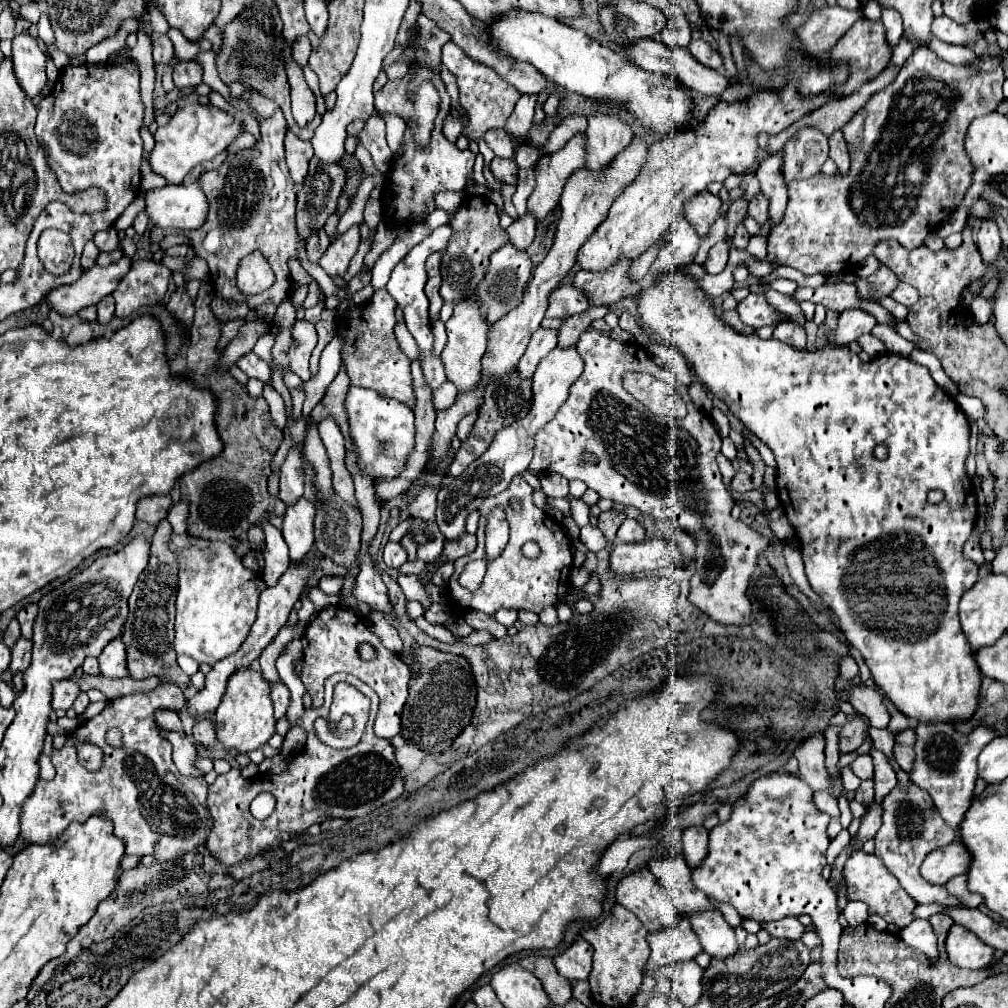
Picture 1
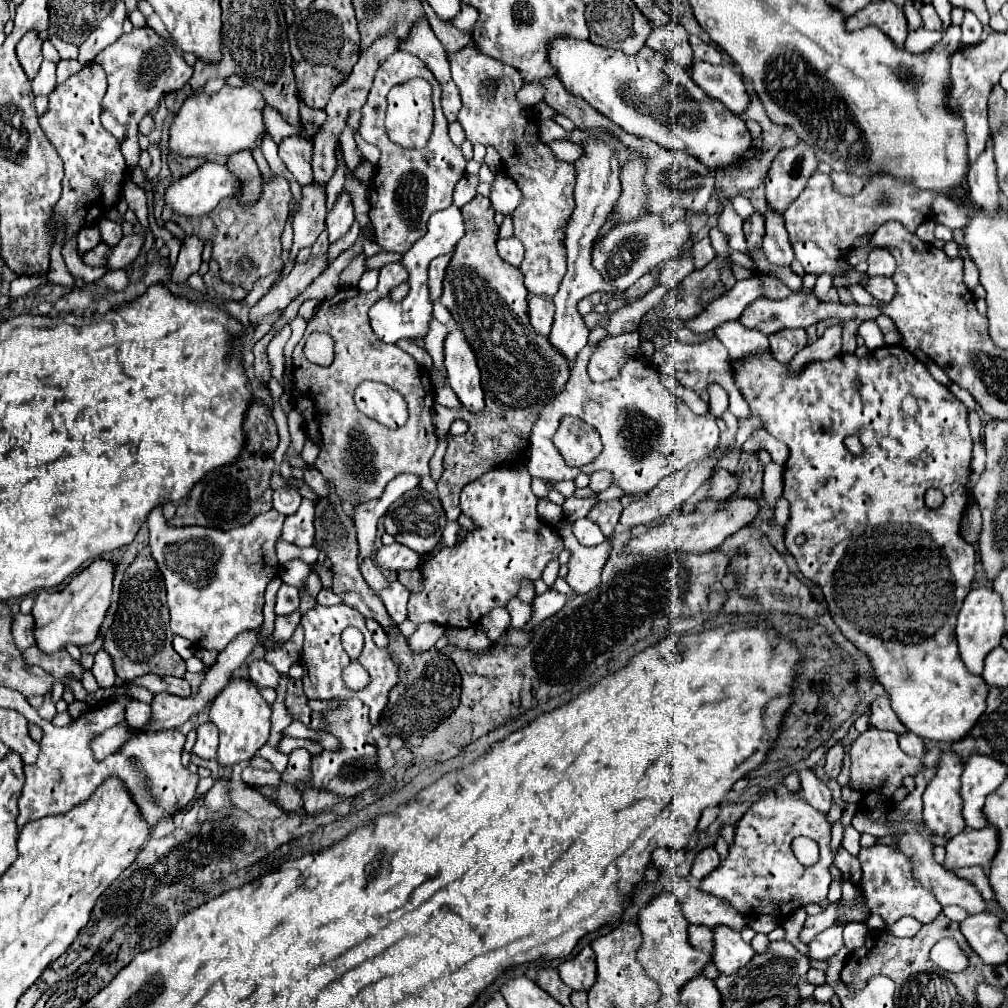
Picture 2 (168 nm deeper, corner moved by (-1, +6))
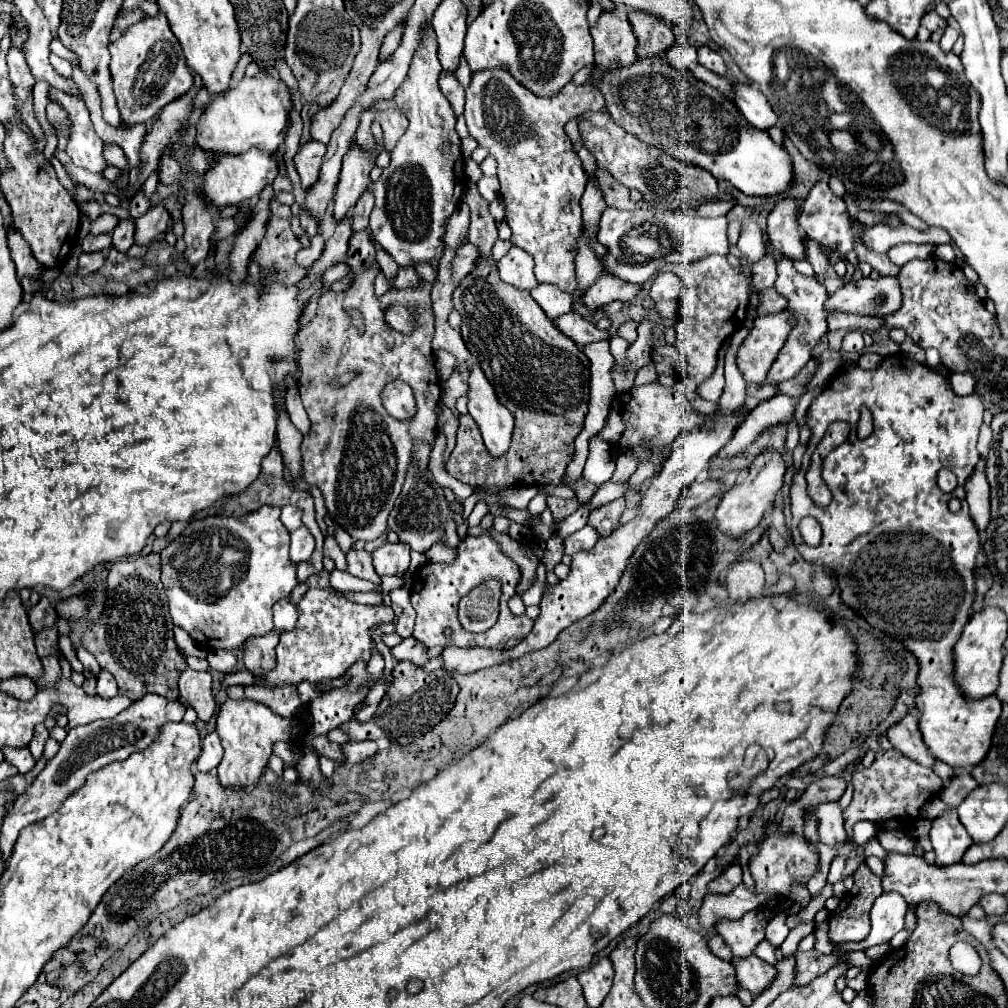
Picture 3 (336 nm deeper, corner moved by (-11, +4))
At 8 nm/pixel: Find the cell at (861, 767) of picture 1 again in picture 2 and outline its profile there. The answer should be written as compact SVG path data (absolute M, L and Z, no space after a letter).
M870 728L870 732L860 734L850 748L850 788L856 792L844 792L842 802L858 804L862 810L874 808L876 804L890 804L894 792L902 786L906 776L916 776L922 770L922 760L904 754L898 746L898 736L894 732L884 732Z

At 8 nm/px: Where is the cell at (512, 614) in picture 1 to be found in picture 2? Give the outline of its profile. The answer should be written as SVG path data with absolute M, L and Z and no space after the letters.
M512 598L508 604L506 604L510 616L512 616L512 622L510 626L514 628L524 628L526 622L532 618L532 604L526 604L522 602L520 598Z

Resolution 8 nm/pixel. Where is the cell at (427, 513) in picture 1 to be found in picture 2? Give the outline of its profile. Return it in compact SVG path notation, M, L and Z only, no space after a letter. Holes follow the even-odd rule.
M398 262L388 264L380 270L380 282L372 292L364 292L360 288L340 288L334 298L326 298L316 308L316 314L308 322L304 338L294 348L292 396L296 402L296 410L304 418L306 434L318 444L320 454L314 464L306 464L300 456L294 456L290 464L300 470L306 470L310 466L316 468L326 478L326 482L334 486L338 500L344 504L344 508L348 508L350 516L350 510L364 500L380 498L386 484L404 472L418 474L422 478L420 486L424 490L436 490L436 482L430 478L428 468L428 462L438 444L432 424L434 394L429 371L425 372L410 354L400 350L396 344L384 344L382 340L378 340L368 320L368 308L382 296L388 296L394 286L400 286L406 280L408 272ZM314 330L332 334L336 342L336 356L332 366L328 368L310 364L302 352L306 338ZM364 380L388 384L390 388L396 388L404 394L410 418L402 428L390 430L378 422L368 422L368 418L354 406L354 390Z

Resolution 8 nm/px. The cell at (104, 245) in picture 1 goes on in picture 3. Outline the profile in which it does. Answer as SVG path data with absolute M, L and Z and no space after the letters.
M120 220L120 224L112 232L112 246L118 252L128 252L128 248L134 244L134 222L132 220Z

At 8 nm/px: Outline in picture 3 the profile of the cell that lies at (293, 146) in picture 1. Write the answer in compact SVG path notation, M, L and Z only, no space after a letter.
M308 140L298 148L298 152L294 156L294 166L300 174L304 190L308 190L318 180L324 154L326 154L326 146L320 144L318 140Z

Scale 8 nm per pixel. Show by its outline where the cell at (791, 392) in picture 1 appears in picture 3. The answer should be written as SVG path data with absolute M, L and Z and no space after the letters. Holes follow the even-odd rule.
M904 352L886 356L874 370L862 370L858 364L848 362L844 364L844 368L836 370L824 392L812 400L806 412L810 442L804 454L802 470L796 474L790 488L794 516L790 530L798 552L804 556L806 562L832 570L836 574L842 602L870 626L900 640L902 646L918 660L920 694L916 696L914 706L920 712L920 732L924 744L934 758L962 768L982 762L992 744L994 726L1002 708L1000 700L994 694L986 696L984 700L964 700L964 696L960 696L960 690L956 688L956 676L952 676L952 644L956 644L960 632L964 630L964 624L972 614L976 596L974 568L976 556L982 550L978 530L968 514L964 484L972 476L974 466L980 460L976 440L982 426L984 410L986 408L978 394L958 398L944 374L908 358ZM862 404L870 408L874 418L874 432L864 440L856 436ZM836 420L844 420L850 424L850 436L844 444L834 448L824 458L822 480L832 492L832 502L826 508L820 508L808 496L804 476L810 466L810 456L824 438L826 428ZM942 468L948 468L958 476L958 486L950 494L942 492L936 484L938 472ZM950 498L958 498L962 502L962 508L956 514L948 510ZM804 516L816 518L822 526L822 542L818 548L806 546L798 532L798 522Z

